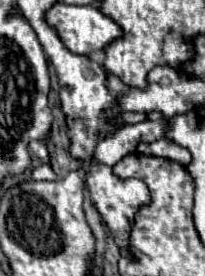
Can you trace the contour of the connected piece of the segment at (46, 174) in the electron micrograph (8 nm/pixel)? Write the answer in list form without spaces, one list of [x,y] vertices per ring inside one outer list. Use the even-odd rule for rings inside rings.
[[[41,164],[41,166],[35,166],[31,170],[31,178],[33,180],[57,180],[57,174],[51,170],[51,166]]]

